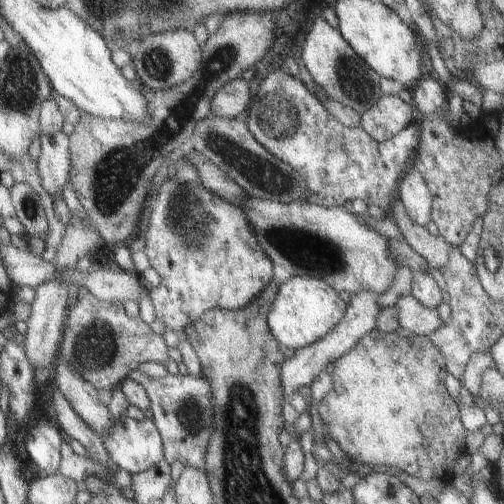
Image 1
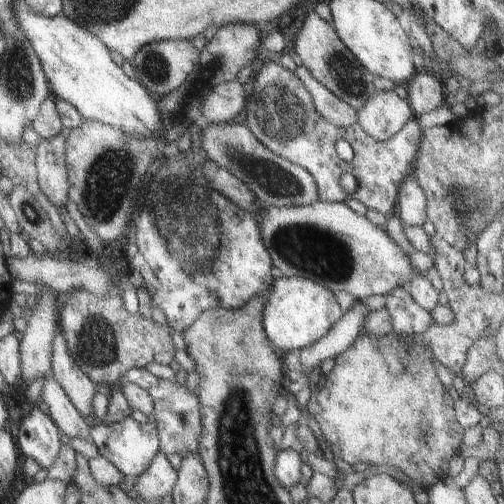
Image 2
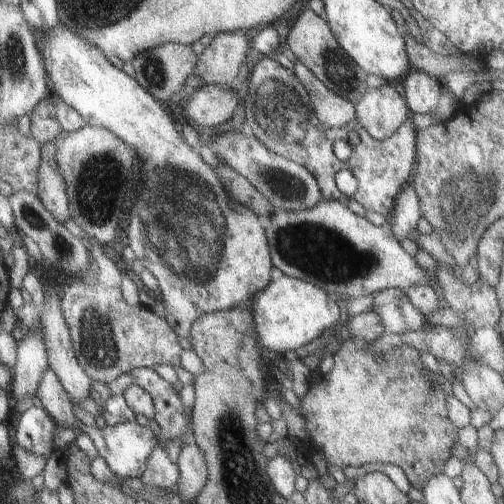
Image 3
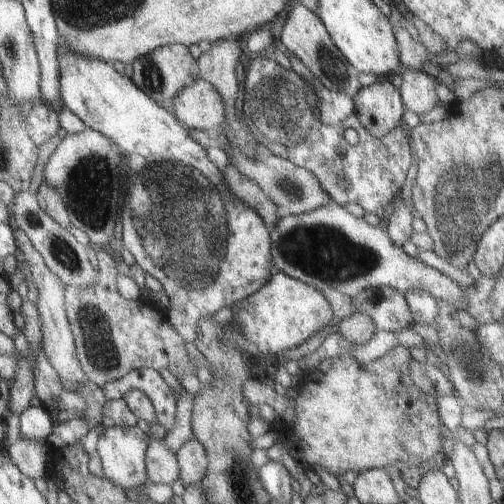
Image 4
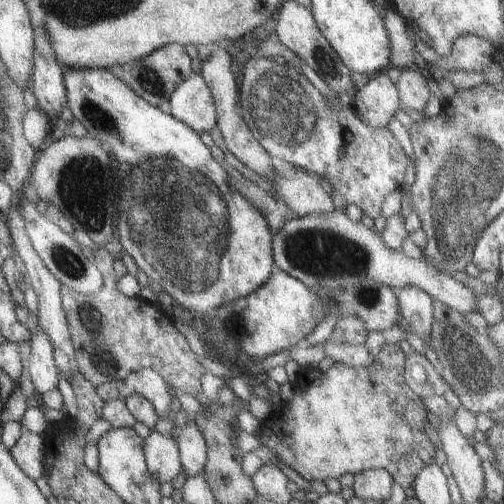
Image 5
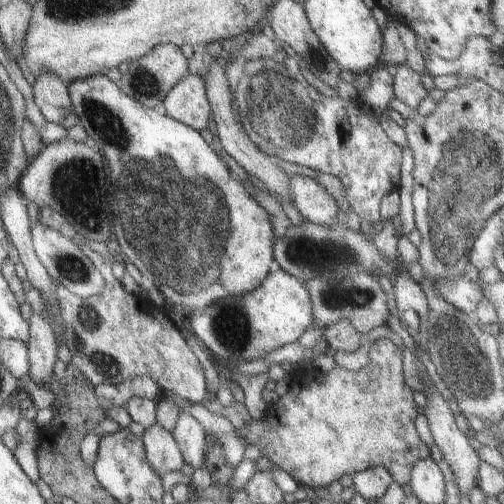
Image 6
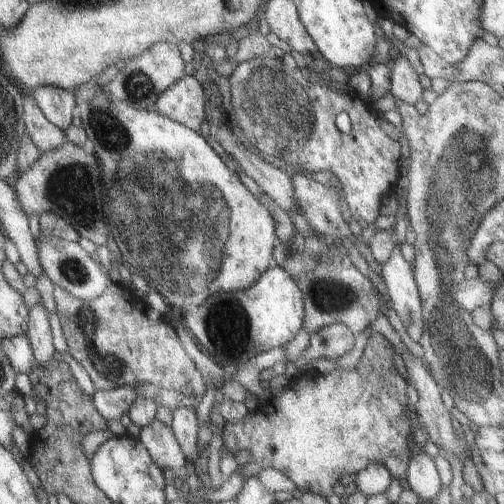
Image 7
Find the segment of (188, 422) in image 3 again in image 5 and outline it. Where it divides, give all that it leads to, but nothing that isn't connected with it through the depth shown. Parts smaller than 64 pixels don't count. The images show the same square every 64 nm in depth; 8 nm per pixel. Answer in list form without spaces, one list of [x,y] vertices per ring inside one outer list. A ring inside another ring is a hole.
[[[137,370],[137,372],[127,374],[119,382],[105,382],[95,388],[103,404],[113,402],[113,400],[125,400],[129,394],[143,394],[153,404],[157,418],[167,416],[169,404],[173,400],[173,392],[165,384],[165,380],[153,370]]]

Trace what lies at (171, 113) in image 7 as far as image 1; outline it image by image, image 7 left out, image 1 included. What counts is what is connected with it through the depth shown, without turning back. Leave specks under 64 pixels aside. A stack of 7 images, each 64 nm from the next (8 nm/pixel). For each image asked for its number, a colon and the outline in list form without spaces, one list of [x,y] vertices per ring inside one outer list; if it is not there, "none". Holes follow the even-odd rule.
1: [[[235,78],[229,84],[225,84],[219,92],[215,92],[215,96],[211,100],[209,116],[231,120],[231,118],[245,114],[249,104],[251,104],[249,82],[245,82],[243,78]]]
2: [[[237,78],[233,82],[219,84],[201,102],[203,116],[199,118],[199,124],[229,124],[231,120],[239,120],[245,104],[247,96]]]
3: [[[203,86],[187,96],[183,104],[183,114],[187,124],[193,122],[197,126],[211,128],[231,120],[231,114],[237,106],[237,88],[231,90],[225,86]]]
4: [[[193,80],[189,86],[181,88],[169,112],[191,132],[219,132],[225,122],[225,102],[213,84],[205,80]]]
5: [[[195,72],[181,82],[167,100],[169,114],[195,130],[209,132],[217,124],[217,108],[207,82]]]
6: [[[187,74],[181,82],[177,82],[169,90],[169,94],[165,94],[159,112],[195,128],[197,132],[207,128],[209,118],[213,114],[203,78],[195,74]]]

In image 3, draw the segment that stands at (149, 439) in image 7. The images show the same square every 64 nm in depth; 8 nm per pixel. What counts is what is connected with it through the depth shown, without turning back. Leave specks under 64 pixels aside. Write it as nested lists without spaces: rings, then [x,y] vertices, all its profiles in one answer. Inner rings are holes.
[[[157,446],[153,450],[153,454],[149,454],[145,470],[141,472],[139,480],[147,486],[147,488],[157,488],[157,490],[167,490],[177,484],[179,480],[179,470],[177,464],[169,460],[169,454]]]

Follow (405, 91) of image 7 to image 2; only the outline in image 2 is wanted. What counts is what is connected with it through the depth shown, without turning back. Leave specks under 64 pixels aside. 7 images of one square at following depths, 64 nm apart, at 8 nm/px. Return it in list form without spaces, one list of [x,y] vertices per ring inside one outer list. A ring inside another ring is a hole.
[[[429,72],[415,74],[407,84],[403,84],[407,90],[407,102],[415,116],[421,116],[425,112],[437,110],[439,106],[445,106],[445,94],[441,78],[435,78]]]

